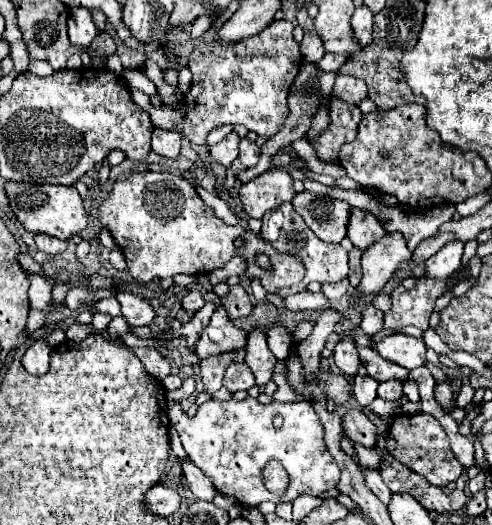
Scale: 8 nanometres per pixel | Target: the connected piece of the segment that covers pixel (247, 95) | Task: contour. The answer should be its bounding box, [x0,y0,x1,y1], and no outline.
[130,20,302,146]

